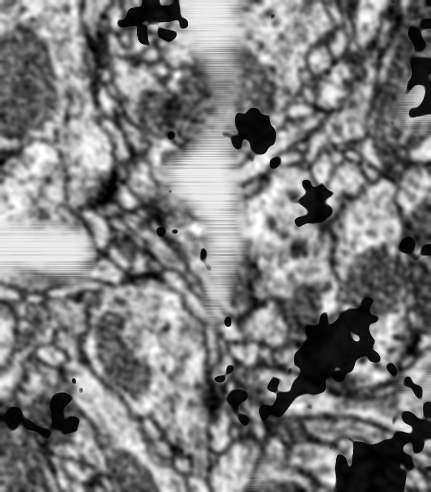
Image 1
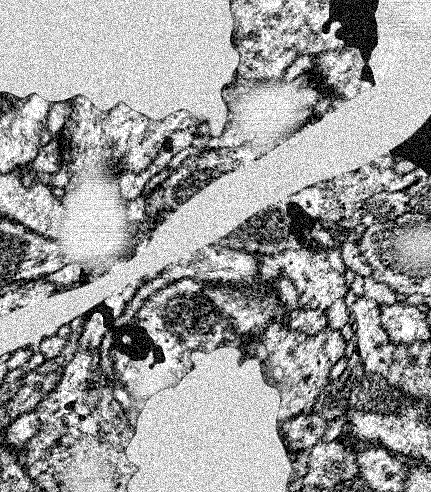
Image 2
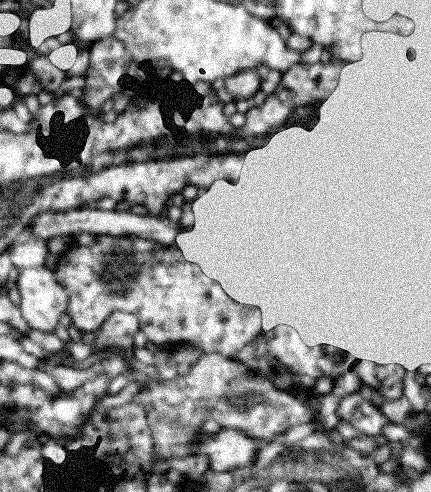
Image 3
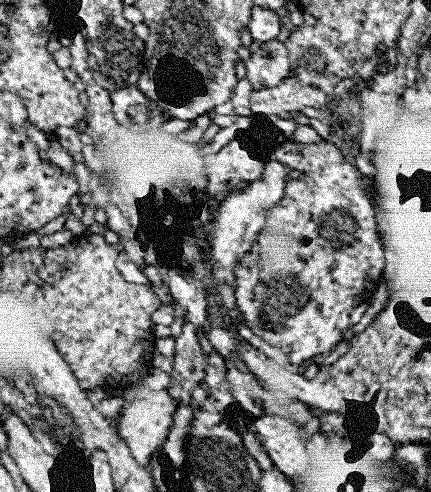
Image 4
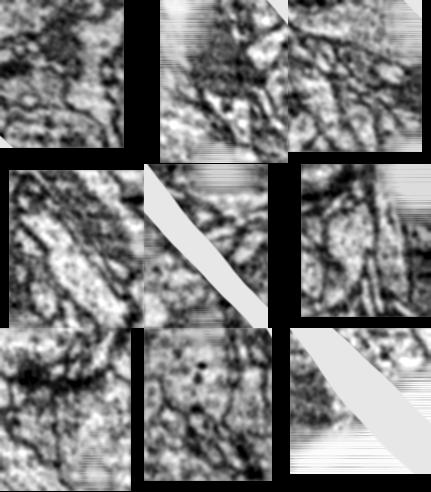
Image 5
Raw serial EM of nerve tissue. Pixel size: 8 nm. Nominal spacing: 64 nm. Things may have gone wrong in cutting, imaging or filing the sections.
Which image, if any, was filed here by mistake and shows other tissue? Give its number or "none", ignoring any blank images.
3

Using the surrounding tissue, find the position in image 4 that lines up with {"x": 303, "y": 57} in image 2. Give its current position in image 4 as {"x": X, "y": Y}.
{"x": 38, "y": 159}

